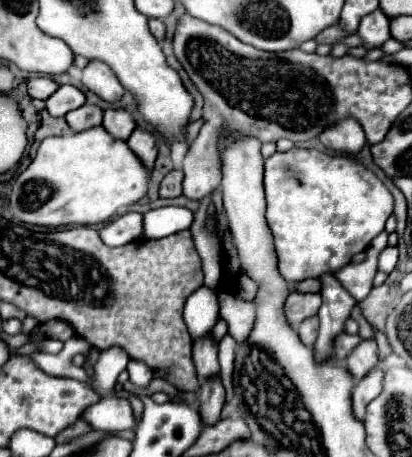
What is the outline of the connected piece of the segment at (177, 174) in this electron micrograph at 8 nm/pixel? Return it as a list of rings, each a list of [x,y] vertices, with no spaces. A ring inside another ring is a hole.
[[[171,170],[163,182],[161,182],[161,188],[159,188],[159,196],[161,198],[175,198],[175,196],[181,196],[181,184],[183,184],[183,172],[181,170]]]

